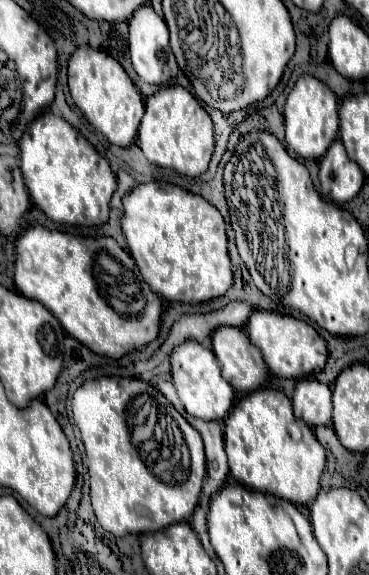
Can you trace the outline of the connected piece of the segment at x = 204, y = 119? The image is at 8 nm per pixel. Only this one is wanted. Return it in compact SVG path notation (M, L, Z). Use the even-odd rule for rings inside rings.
M183 86L161 88L147 98L145 114L139 126L139 146L149 162L195 178L207 170L213 154L215 136L211 116Z

